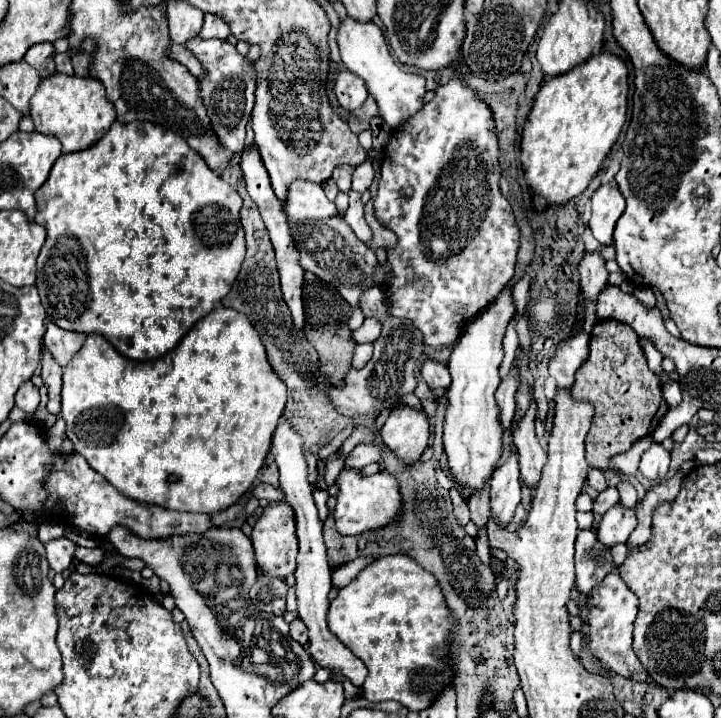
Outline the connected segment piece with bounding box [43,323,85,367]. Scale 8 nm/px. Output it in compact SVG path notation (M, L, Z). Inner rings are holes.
M47 323L47 331L43 337L43 343L45 343L45 349L53 355L53 359L65 367L73 355L81 349L85 341L85 335L81 333L73 333L73 331L65 331L53 323Z

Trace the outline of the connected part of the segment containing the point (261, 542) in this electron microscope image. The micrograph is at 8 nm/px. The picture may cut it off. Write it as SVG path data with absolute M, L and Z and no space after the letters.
M285 501L269 503L269 507L265 507L263 515L253 527L251 541L255 547L255 561L261 575L281 577L281 579L285 579L287 575L293 575L295 557L297 557L297 537L293 529L293 511L289 509L289 505L285 505Z

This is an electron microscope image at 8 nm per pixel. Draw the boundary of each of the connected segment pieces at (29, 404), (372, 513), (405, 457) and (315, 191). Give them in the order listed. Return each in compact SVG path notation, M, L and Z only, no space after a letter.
M31 381L23 383L15 395L15 405L19 409L23 409L27 415L35 415L37 407L39 407L39 389Z
M341 471L337 477L339 493L335 507L335 525L341 535L357 535L365 529L377 529L393 521L401 507L401 495L397 489L397 481L387 473L375 473L371 477L361 477L359 471Z
M407 405L395 409L395 413L391 413L385 425L381 427L381 439L403 465L413 465L427 447L427 415Z
M311 181L293 183L293 189L289 189L289 205L285 205L285 213L291 221L323 221L339 215L335 203L325 197L323 187L313 185Z

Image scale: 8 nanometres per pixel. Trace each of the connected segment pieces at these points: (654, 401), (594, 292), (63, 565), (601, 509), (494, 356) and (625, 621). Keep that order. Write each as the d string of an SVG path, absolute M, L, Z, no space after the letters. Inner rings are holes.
M614 319L599 321L593 327L589 357L575 373L571 397L587 401L595 409L591 429L585 437L587 463L603 471L611 469L607 463L611 455L631 449L637 439L653 433L661 421L659 407L663 405L663 399L659 379L647 367L637 333L629 325Z
M585 253L581 263L579 263L579 273L581 273L581 293L587 301L597 301L599 293L607 285L607 269L605 261L599 257L599 253Z
M67 537L53 539L45 545L47 549L47 561L55 573L65 571L73 563L73 553L75 553L75 543L69 541Z
M607 487L605 491L601 491L597 495L597 499L593 501L593 513L599 513L603 515L607 509L611 509L615 503L619 501L619 493L615 487Z
M503 289L477 317L473 317L473 321L465 327L455 351L451 353L449 359L449 373L451 373L451 389L447 389L445 397L447 397L447 413L445 413L445 431L443 431L443 445L445 445L445 453L447 453L447 461L449 461L449 469L455 475L455 479L459 481L459 485L463 487L465 497L469 497L473 493L473 489L483 487L483 481L493 473L493 469L497 467L499 455L503 451L503 429L497 421L497 403L495 403L495 389L501 383L499 379L499 365L503 359L503 335L505 335L505 327L509 323L509 319L513 317L515 307L513 307L513 297L507 289Z
M617 571L609 573L605 581L593 589L591 601L589 601L589 649L591 653L611 671L635 679L635 681L645 681L647 673L643 665L639 665L631 643L633 643L633 621L637 617L637 597L625 581L619 577Z

